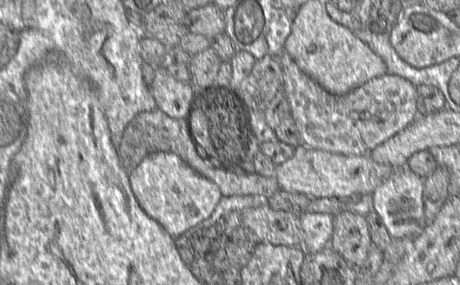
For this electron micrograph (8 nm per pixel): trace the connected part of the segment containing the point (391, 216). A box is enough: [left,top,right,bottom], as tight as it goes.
[372,165,425,239]

